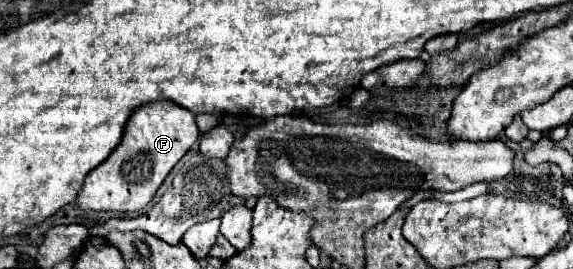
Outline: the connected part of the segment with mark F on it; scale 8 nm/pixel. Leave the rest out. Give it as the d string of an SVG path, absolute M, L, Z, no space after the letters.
M157 100L143 104L133 110L129 116L123 138L109 154L109 158L91 170L85 178L85 184L77 196L81 210L111 210L111 212L137 212L143 210L157 188L163 184L171 168L185 156L185 152L199 140L199 128L195 114L183 106Z

